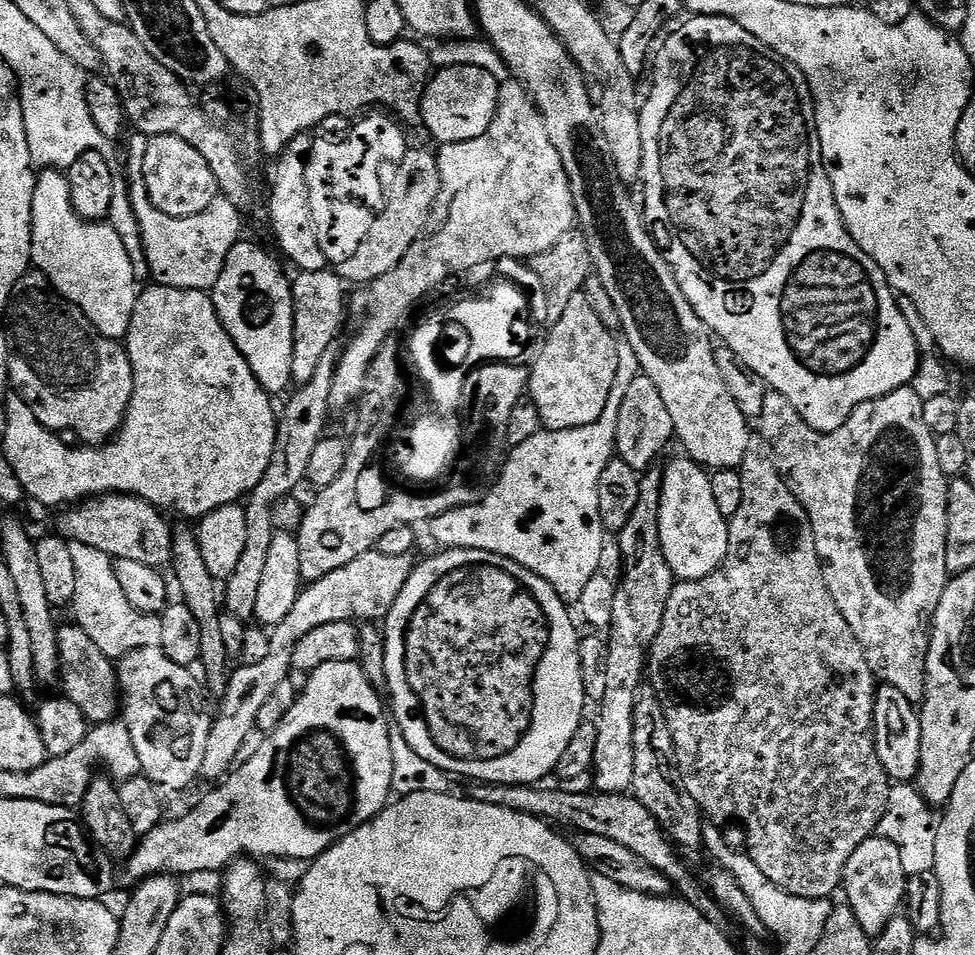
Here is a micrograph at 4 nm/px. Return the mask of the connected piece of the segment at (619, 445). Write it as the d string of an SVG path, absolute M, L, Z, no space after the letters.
M636 374L620 400L620 417L616 420L616 432L614 428L615 455L627 462L631 468L647 470L657 463L656 455L668 443L673 443L673 440L670 410L666 410L666 402L662 402L658 386L654 386L648 376Z

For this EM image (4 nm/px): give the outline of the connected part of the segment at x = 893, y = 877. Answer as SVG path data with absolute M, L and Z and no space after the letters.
M877 834L869 836L850 858L844 867L842 877L842 893L846 899L846 907L854 910L854 918L858 918L858 926L866 930L869 938L875 938L886 930L886 926L901 911L908 891L908 874L902 868L899 849L894 842Z

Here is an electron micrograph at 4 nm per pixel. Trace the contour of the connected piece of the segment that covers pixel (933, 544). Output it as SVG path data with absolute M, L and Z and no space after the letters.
M911 386L899 388L876 400L868 400L865 404L860 404L852 411L851 418L838 430L816 432L800 417L798 410L794 410L794 406L790 406L790 402L786 402L786 398L782 394L768 390L764 394L762 414L758 421L761 434L768 439L768 444L772 447L773 454L776 455L774 463L780 472L780 477L788 483L788 488L794 494L794 498L798 498L798 502L804 507L810 518L810 526L814 530L814 542L830 598L834 598L838 610L842 610L842 618L846 618L850 630L854 630L854 638L858 638L858 642L862 646L864 657L873 677L889 688L896 688L913 706L919 706L924 702L924 691L926 690L924 671L928 657L928 637L932 615L935 614L938 602L944 593L944 587L950 579L948 562L948 486L950 480L949 477L944 476L939 465L937 437L932 435L930 426L926 424L923 408L924 401L918 398L918 394L914 394Z

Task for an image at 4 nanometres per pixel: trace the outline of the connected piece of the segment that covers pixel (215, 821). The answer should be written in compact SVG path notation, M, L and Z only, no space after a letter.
M356 660L330 661L320 664L317 669L307 673L305 680L308 681L305 682L304 689L300 692L300 697L285 710L284 717L276 724L276 729L257 746L256 753L244 765L241 763L235 770L229 771L228 775L223 777L213 787L217 788L213 792L206 793L197 802L196 808L190 809L181 820L165 819L163 822L157 824L155 828L150 829L139 837L138 843L131 849L130 855L127 857L127 859L129 858L128 876L132 879L132 882L139 882L148 879L149 876L158 876L161 874L175 874L177 877L180 877L188 876L191 872L218 871L217 873L219 873L221 870L227 869L228 865L233 863L241 854L247 854L252 858L261 858L260 856L285 856L288 860L311 862L320 855L322 851L321 846L335 844L343 836L347 836L348 833L354 831L356 828L361 828L367 820L374 819L379 812L384 811L386 805L389 803L388 796L390 797L390 793L392 792L391 752L390 741L387 737L387 724L390 720L386 715L386 704L384 708L379 694L372 689L372 684L368 681L367 674L358 665L359 663Z

